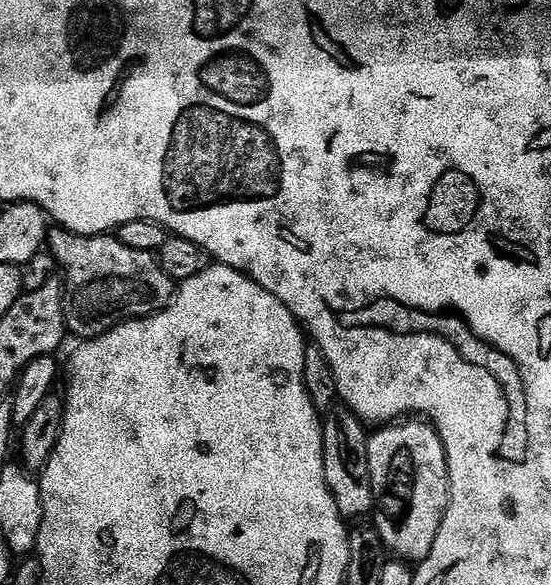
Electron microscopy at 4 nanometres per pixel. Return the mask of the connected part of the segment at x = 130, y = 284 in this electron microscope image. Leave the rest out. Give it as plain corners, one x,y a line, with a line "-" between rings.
57,226
48,233
47,248
63,273
66,329
82,341
94,340
126,320
162,312
173,303
175,281
163,270
160,259
152,252
123,246
116,235
79,236

